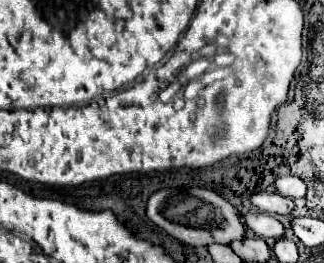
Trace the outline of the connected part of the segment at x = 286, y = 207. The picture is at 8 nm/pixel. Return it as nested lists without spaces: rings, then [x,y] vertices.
[[[259,192],[259,194],[253,194],[251,202],[261,212],[269,212],[269,214],[291,214],[293,208],[295,208],[293,200],[283,198],[277,192]]]

